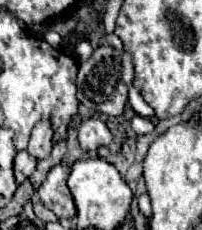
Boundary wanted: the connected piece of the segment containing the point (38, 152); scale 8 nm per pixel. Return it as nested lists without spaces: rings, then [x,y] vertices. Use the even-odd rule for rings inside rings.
[[[38,122],[32,130],[32,138],[28,144],[28,154],[36,160],[44,160],[52,150],[52,128],[50,122]]]

